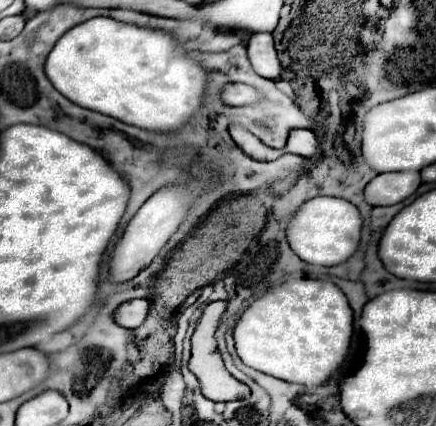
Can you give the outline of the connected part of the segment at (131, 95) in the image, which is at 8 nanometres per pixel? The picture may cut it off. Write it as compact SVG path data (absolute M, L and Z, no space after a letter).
M94 17L68 29L46 57L44 69L50 83L76 105L110 115L134 127L162 133L176 131L188 123L196 107L202 105L206 89L206 71L176 45L172 35L156 29L126 25L110 17Z

